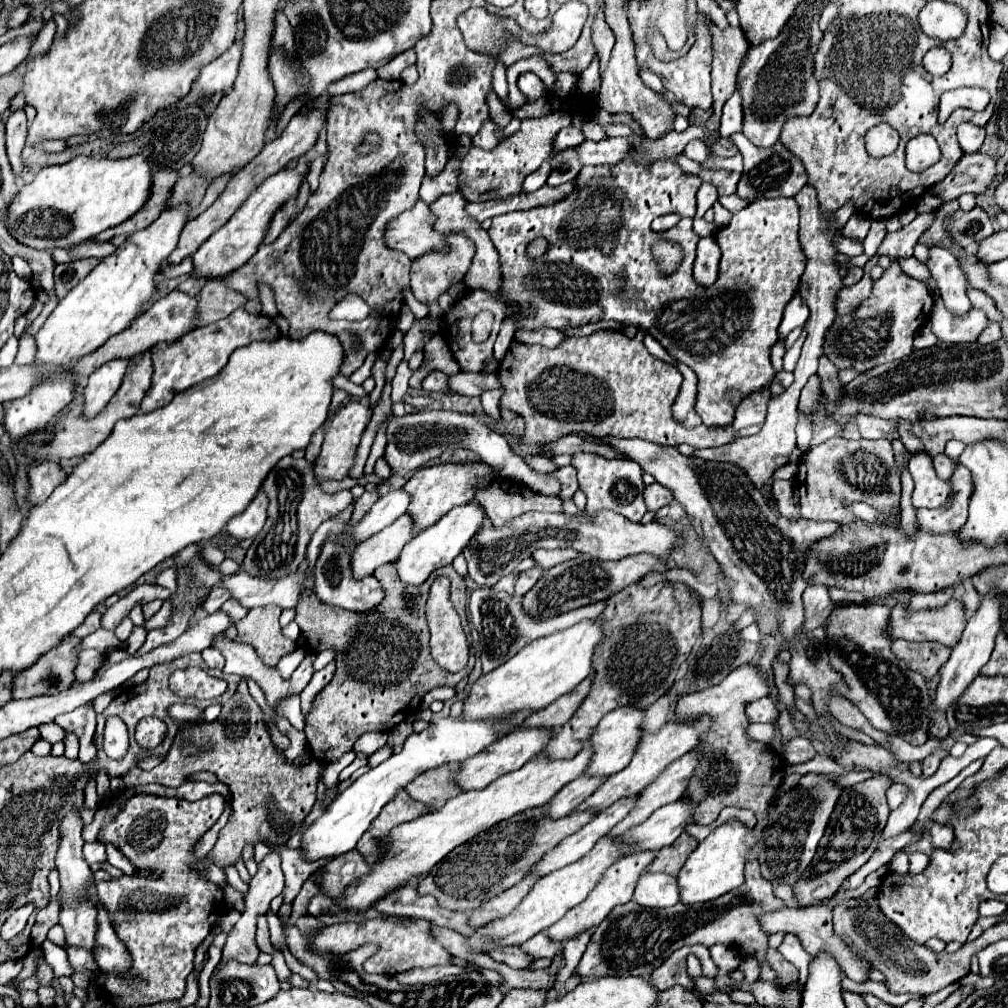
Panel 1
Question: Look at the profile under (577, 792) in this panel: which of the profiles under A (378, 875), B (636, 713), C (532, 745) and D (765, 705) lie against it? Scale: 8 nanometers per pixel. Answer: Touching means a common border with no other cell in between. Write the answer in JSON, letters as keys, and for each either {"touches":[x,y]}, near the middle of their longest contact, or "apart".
{"A":{"touches":[562,788]},"B":{"touches":[594,775]},"C":"apart","D":"apart"}

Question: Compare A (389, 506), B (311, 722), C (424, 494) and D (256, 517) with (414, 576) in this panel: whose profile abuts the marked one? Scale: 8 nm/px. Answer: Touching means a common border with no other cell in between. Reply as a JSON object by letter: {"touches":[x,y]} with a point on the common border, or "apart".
{"A":"apart","B":{"touches":[412,583]},"C":{"touches":[445,514]},"D":"apart"}

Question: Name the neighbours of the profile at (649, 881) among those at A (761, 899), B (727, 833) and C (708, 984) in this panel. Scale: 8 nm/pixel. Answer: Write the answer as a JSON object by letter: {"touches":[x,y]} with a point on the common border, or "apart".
{"A":{"touches":[653,907]},"B":{"touches":[679,888]},"C":"apart"}

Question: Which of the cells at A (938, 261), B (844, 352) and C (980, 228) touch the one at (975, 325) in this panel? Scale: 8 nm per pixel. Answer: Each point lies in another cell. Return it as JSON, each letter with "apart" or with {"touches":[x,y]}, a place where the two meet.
{"A":{"touches":[950,309]},"B":{"touches":[931,308]},"C":"apart"}

